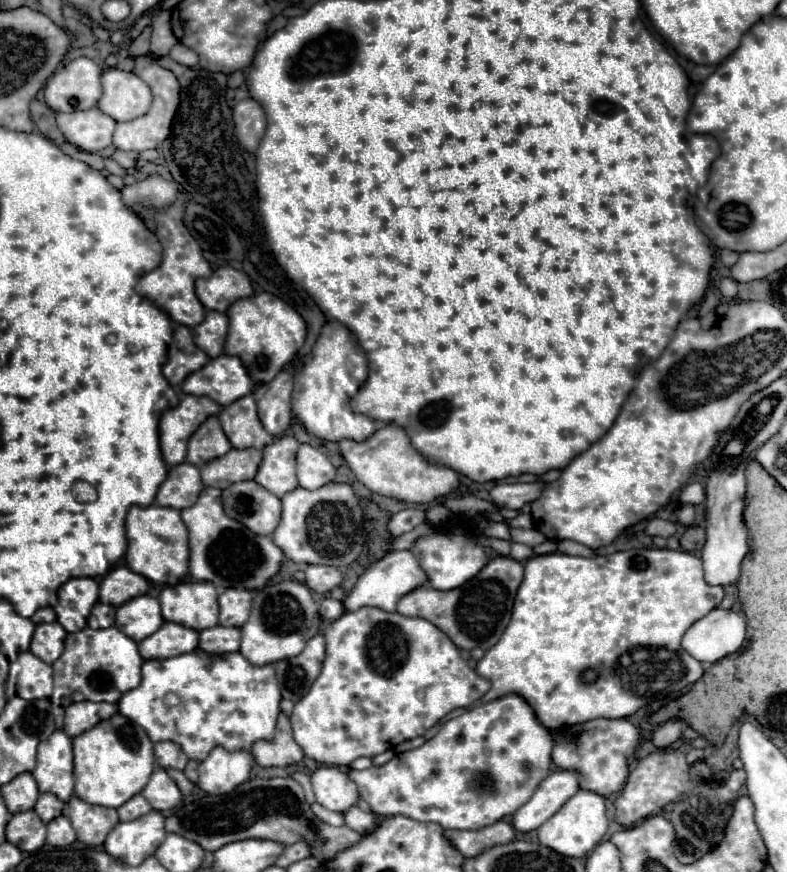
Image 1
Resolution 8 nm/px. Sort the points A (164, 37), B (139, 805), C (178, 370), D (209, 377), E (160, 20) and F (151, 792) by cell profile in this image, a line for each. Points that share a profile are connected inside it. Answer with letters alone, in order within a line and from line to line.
A E
B
C
D
F

